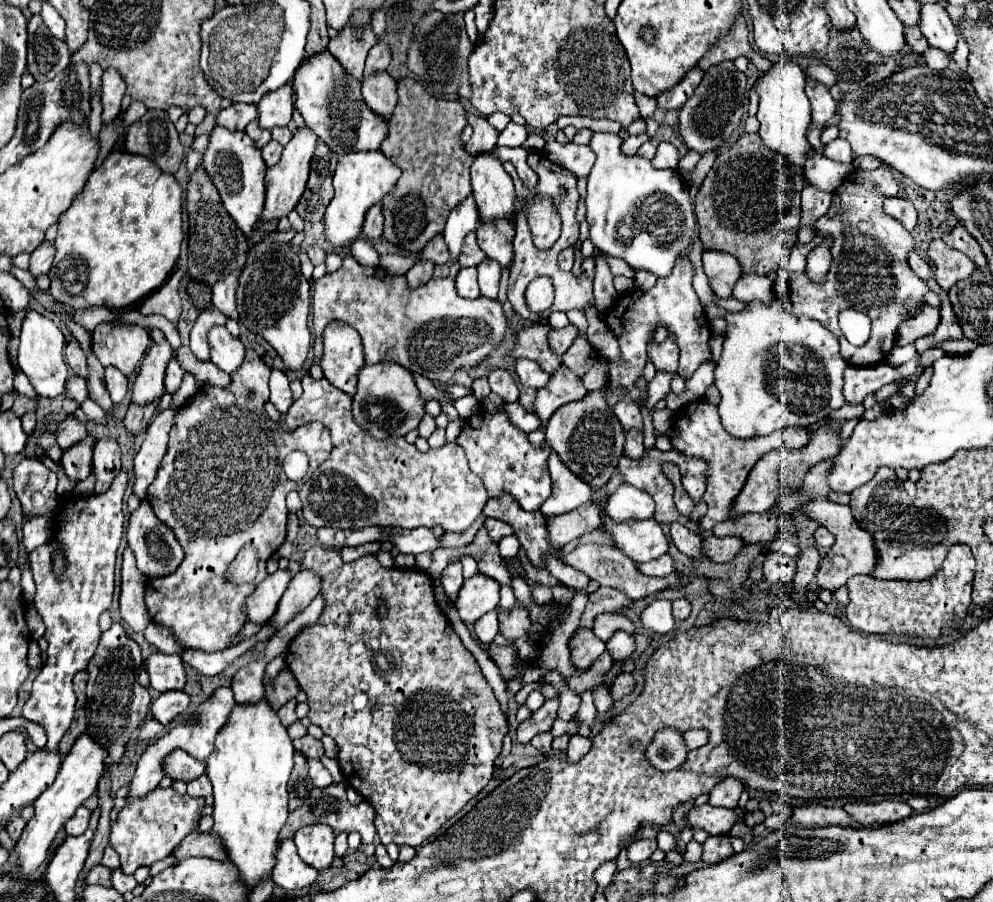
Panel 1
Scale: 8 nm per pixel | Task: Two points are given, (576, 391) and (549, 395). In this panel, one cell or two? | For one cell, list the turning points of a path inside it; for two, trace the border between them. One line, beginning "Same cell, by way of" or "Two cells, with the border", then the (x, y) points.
Same cell, by way of (557, 401)

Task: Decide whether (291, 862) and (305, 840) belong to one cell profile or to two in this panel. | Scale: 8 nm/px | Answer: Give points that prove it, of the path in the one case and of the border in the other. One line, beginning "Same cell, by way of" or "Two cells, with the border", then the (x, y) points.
Two cells, with the border (294, 839), (300, 858), (302, 858), (302, 860), (306, 862), (306, 864), (313, 866), (316, 870), (319, 871)

